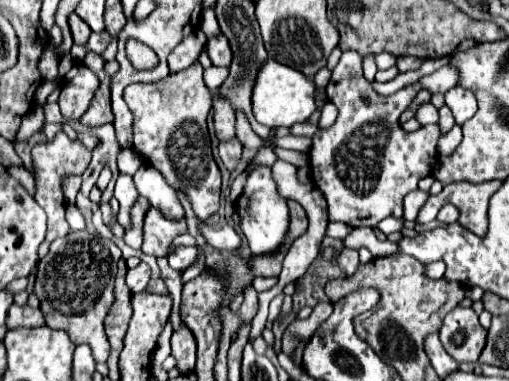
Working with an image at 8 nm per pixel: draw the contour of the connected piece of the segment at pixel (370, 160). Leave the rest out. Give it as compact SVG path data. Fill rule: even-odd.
M345 50L339 64L333 70L333 78L327 86L327 98L339 108L339 116L335 124L327 130L317 130L313 136L313 144L309 150L309 166L313 184L325 194L329 206L329 220L331 222L345 222L353 228L357 226L377 226L387 216L403 216L403 196L417 188L417 182L431 174L433 164L437 162L437 140L441 136L439 124L421 126L417 132L403 132L399 128L399 114L403 108L411 104L415 94L421 88L429 92L447 92L459 80L459 70L455 66L443 66L441 70L433 72L431 76L421 78L417 84L411 84L391 96L381 96L373 90L373 82L363 76L363 58L355 50ZM361 98L369 98L369 106L363 104Z

